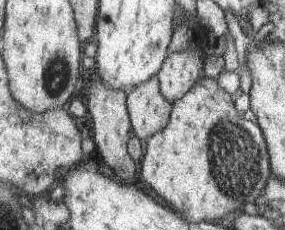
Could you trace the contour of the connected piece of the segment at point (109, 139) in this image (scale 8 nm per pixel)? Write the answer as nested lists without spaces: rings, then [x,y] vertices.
[[[96,79],[91,86],[87,105],[93,122],[93,140],[97,146],[96,154],[114,172],[115,178],[133,182],[138,166],[129,151],[129,142],[133,135],[133,124],[129,113],[129,93],[111,87],[106,81]]]

